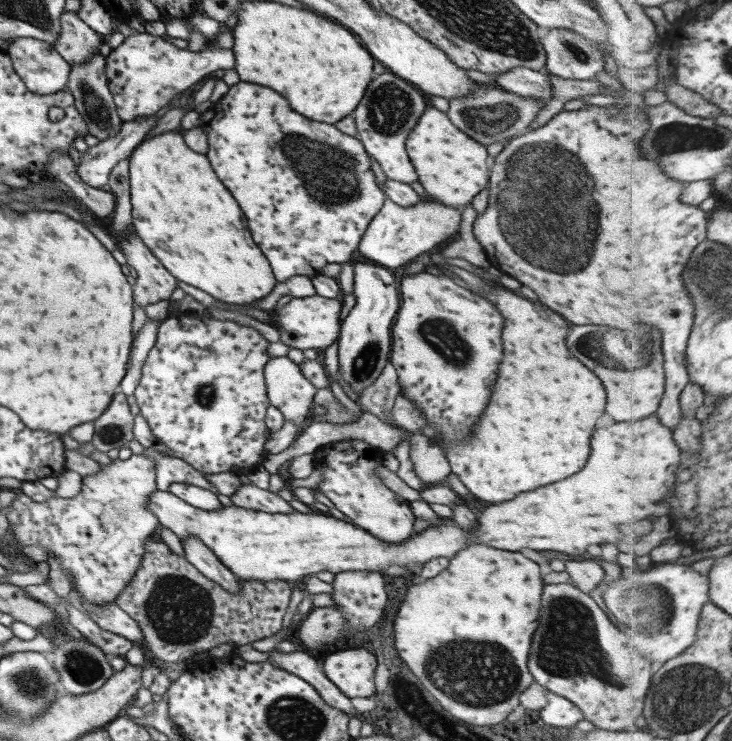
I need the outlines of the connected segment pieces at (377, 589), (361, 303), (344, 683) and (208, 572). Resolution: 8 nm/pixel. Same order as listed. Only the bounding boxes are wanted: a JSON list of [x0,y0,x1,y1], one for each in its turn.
[[298,570,387,650],[337,260,399,394],[323,648,374,698],[182,535,238,593]]

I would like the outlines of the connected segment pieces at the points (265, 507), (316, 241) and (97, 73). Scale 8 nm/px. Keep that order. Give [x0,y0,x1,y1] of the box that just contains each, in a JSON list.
[[228,483,293,514],[198,81,383,282],[66,52,122,141]]

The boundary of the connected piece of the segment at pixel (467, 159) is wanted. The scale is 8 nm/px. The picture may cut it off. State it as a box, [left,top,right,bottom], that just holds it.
[405,106,489,208]

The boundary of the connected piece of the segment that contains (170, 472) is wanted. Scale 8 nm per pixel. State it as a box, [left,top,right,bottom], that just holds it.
[127,439,218,494]

